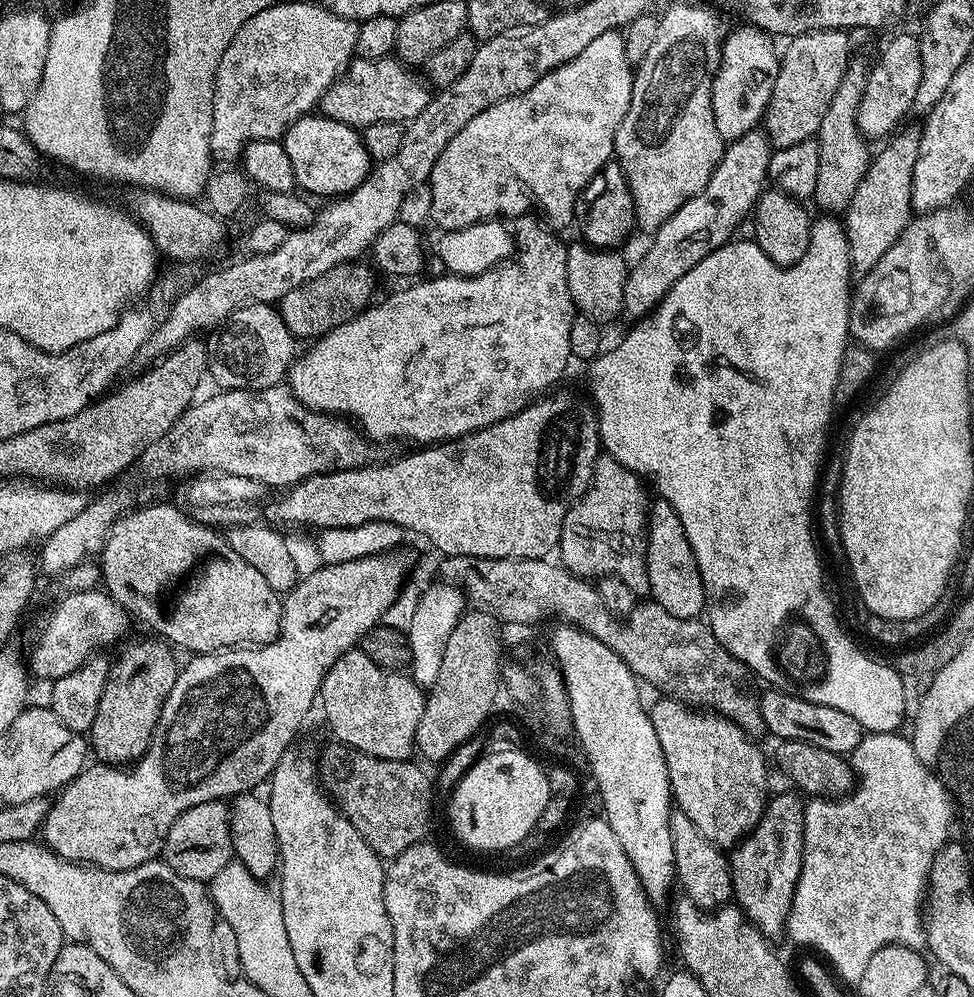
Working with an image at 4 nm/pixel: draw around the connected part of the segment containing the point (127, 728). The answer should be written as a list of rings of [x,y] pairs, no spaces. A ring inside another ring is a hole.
[[[129,639],[123,645],[125,648],[120,657],[111,661],[102,702],[98,702],[98,714],[90,729],[90,748],[97,761],[117,766],[131,765],[147,752],[152,741],[162,706],[170,690],[174,690],[178,663],[172,657],[173,649],[163,639],[151,639]]]

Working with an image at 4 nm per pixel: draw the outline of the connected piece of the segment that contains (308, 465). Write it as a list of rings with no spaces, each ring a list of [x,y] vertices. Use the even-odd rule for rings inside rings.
[[[287,386],[263,388],[257,392],[247,388],[233,388],[220,390],[215,394],[217,396],[213,400],[201,399],[193,403],[192,407],[180,415],[178,422],[170,426],[166,435],[146,446],[138,461],[138,469],[140,468],[146,479],[168,476],[171,472],[195,474],[211,470],[257,480],[269,489],[284,490],[307,476],[323,472],[341,472],[347,468],[362,468],[373,459],[373,445],[369,437],[365,436],[351,419],[307,408],[300,399],[292,395],[291,388]]]

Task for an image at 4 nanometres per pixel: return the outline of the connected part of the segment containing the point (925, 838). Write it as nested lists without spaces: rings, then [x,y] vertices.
[[[870,732],[861,739],[859,746],[850,754],[850,763],[854,773],[855,784],[850,792],[837,795],[835,798],[816,796],[804,805],[804,857],[802,870],[796,883],[792,908],[788,911],[786,936],[796,944],[805,944],[808,948],[817,948],[819,955],[826,958],[841,981],[859,981],[860,975],[866,970],[866,962],[872,955],[888,944],[905,944],[907,948],[919,949],[925,943],[925,932],[922,923],[922,905],[926,900],[926,889],[935,856],[950,840],[948,831],[952,828],[952,806],[954,797],[947,785],[940,779],[929,765],[923,764],[914,754],[914,746],[907,735],[900,736],[895,732]]]

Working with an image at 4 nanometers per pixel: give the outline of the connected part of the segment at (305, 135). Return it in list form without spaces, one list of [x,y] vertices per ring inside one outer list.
[[[323,114],[300,116],[285,129],[282,143],[286,158],[290,158],[290,166],[294,166],[296,188],[305,193],[313,192],[316,196],[339,198],[353,192],[368,177],[368,151],[361,133],[350,124],[332,120]]]

